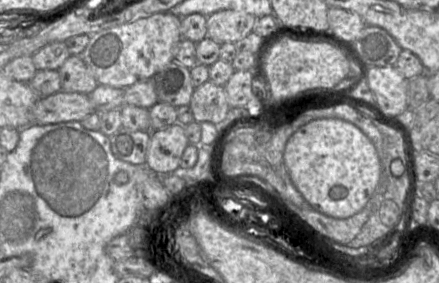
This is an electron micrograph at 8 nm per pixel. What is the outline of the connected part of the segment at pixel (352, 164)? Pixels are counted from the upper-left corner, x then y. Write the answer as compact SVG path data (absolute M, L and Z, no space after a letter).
M338 118L313 120L299 128L287 141L283 159L294 186L308 204L339 219L349 218L366 206L381 175L374 144L357 126Z

